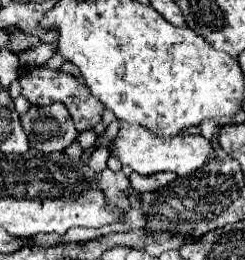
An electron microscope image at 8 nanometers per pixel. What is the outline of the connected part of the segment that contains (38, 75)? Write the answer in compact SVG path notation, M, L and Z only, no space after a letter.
M30 66L20 74L20 86L22 86L22 96L28 98L32 104L42 106L42 104L50 104L50 102L64 102L66 108L70 110L70 116L72 116L74 124L78 126L78 132L98 124L100 116L104 112L104 106L72 74L62 74L62 72L56 72L56 70L48 70L44 66Z

